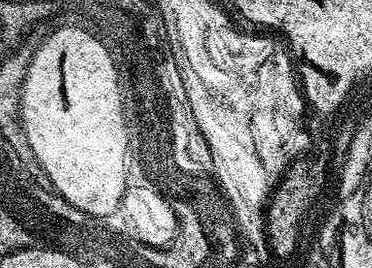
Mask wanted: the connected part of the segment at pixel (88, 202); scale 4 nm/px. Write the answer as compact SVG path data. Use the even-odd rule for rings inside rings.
M62 25L58 30L47 32L43 37L41 45L35 50L30 59L30 66L26 72L26 78L22 84L22 100L20 102L20 120L22 122L22 130L26 133L28 143L32 147L32 151L36 155L36 159L40 163L40 167L48 175L48 179L54 185L56 192L62 196L68 203L72 203L72 207L76 207L82 215L90 219L103 219L102 217L110 217L119 212L122 207L122 196L128 189L125 177L125 148L128 147L128 131L125 130L125 121L123 116L118 116L117 96L114 94L112 87L112 70L110 64L104 58L104 48L91 35L79 35L73 27Z

